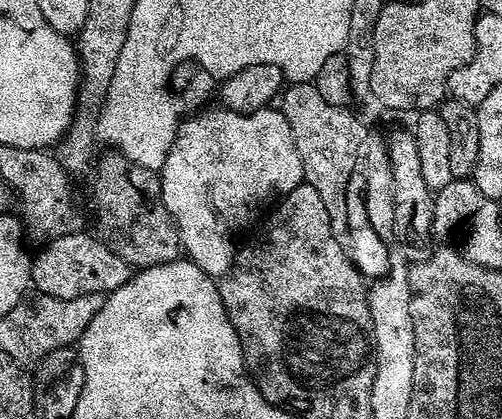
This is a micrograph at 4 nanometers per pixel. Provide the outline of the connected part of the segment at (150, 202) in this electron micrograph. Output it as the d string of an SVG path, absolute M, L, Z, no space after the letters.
M107 152L94 167L95 206L99 209L98 237L132 268L160 266L184 253L183 241L163 203L159 174L135 166L123 154Z

